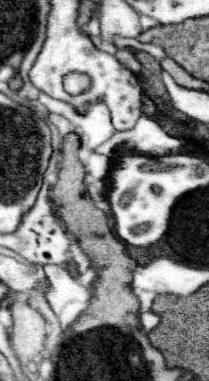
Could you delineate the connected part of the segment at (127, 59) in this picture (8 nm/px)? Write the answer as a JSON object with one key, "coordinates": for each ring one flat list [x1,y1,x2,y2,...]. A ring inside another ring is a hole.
{"coordinates":[[119,49,119,51,115,53,115,57,117,57,127,69,131,69,135,75,139,75,139,61,135,59,135,55,133,55,131,51,127,51,127,49]]}

